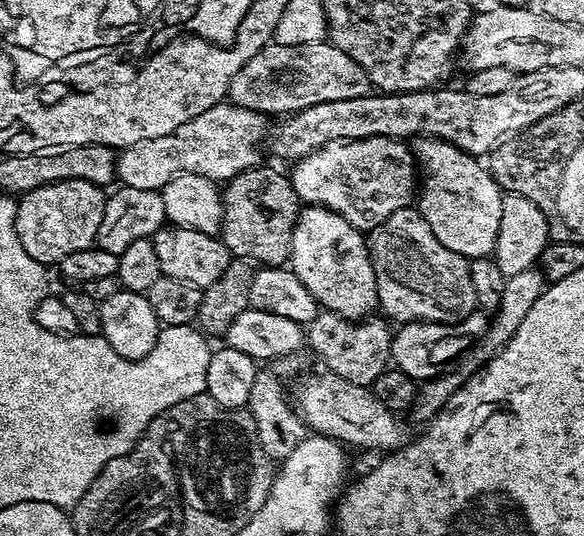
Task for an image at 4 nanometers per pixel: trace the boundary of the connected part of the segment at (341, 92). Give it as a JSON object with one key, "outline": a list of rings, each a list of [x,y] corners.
{"outline":[[[273,42],[255,52],[229,85],[228,101],[234,106],[249,106],[266,115],[288,116],[315,104],[335,100],[355,100],[370,93],[371,83],[367,72],[347,52],[332,42],[311,44],[279,44]]]}

